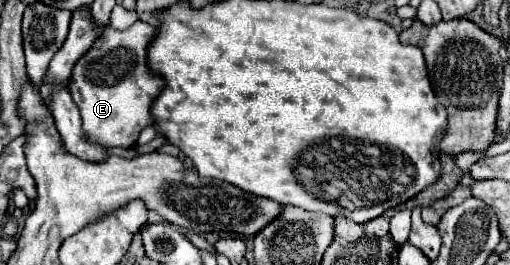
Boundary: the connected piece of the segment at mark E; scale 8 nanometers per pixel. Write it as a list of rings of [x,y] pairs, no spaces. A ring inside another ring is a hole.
[[[140,20],[128,30],[114,30],[108,26],[94,46],[76,62],[68,80],[68,90],[80,110],[82,132],[88,142],[104,148],[130,148],[136,144],[140,130],[152,124],[150,104],[164,86],[162,78],[154,76],[146,66],[146,46],[154,32],[154,26]]]

